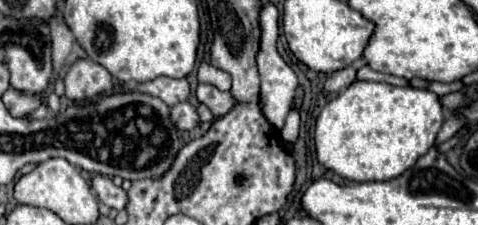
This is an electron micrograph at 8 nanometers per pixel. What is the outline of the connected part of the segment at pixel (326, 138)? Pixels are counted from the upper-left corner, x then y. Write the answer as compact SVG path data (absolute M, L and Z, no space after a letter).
M353 82L317 118L317 160L347 180L393 180L433 146L441 124L439 98L429 90L397 88L383 82Z

